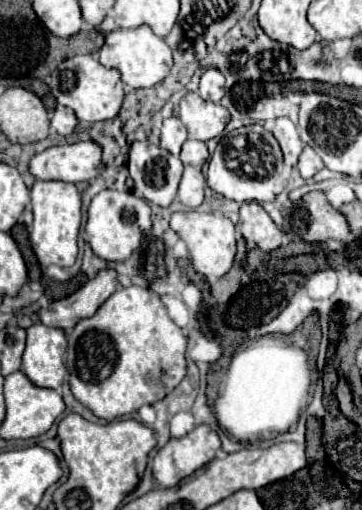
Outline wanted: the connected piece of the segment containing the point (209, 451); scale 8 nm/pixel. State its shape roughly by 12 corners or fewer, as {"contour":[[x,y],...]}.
{"contour":[[209,425],[171,439],[153,459],[153,477],[175,487],[221,449]]}

